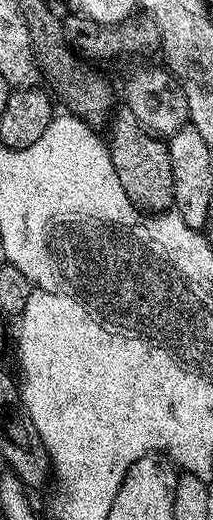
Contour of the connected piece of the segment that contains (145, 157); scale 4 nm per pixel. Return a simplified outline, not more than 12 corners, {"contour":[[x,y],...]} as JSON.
{"contour":[[125,106],[108,125],[120,186],[146,214],[174,202],[170,150]]}

